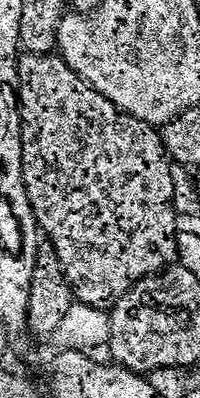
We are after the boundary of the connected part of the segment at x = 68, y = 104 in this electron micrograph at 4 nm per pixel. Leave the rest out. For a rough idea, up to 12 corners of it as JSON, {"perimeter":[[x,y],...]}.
{"perimeter":[[19,58],[23,183],[80,307],[176,261],[172,163]]}

